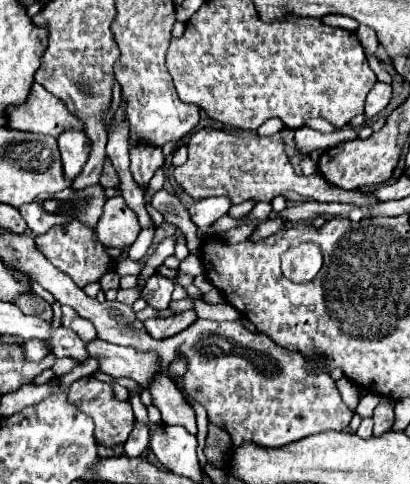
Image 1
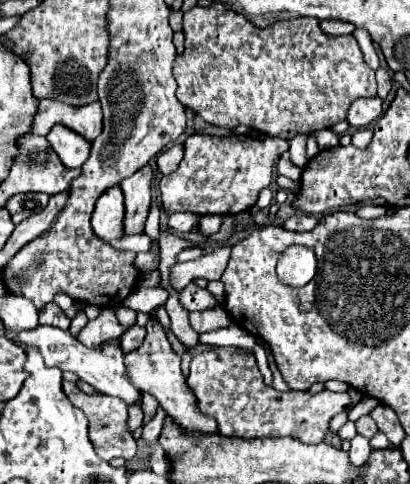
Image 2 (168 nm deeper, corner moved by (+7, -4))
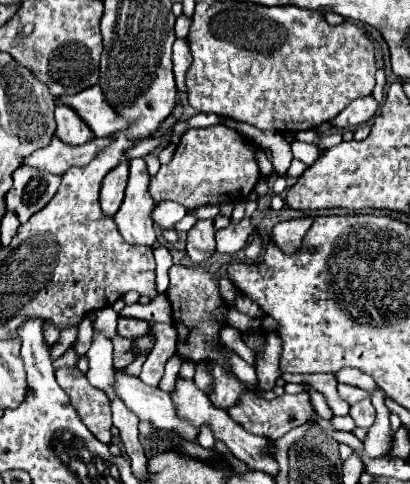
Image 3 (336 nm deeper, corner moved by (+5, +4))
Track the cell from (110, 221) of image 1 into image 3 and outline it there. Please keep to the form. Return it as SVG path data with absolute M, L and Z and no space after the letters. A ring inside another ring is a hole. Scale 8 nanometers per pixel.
M117 164L103 180L101 188L101 208L105 214L115 216L115 212L121 206L121 200L125 196L125 186L127 186L127 174L129 174L129 164Z

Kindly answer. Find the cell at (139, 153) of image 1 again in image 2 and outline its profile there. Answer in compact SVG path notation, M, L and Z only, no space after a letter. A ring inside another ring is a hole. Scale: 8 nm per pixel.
M147 164L121 182L125 194L125 234L143 232L151 204L151 178L153 172Z

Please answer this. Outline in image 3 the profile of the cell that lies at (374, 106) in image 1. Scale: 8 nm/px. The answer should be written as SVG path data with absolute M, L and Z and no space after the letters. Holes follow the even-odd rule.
M371 96L353 100L343 112L339 112L339 116L335 116L335 120L331 120L331 126L337 130L347 130L347 126L357 128L361 124L367 124L375 116L377 108L379 104Z

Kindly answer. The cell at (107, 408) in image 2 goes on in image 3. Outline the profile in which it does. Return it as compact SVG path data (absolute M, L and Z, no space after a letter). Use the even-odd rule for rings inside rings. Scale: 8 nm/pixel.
M61 366L55 370L59 386L71 400L71 406L79 412L79 418L87 428L103 440L103 444L111 442L111 404L105 392L93 388L85 374L77 366Z

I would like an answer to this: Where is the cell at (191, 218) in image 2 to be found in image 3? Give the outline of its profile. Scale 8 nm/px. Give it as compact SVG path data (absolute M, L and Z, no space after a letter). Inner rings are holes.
M157 202L151 212L153 222L161 228L173 228L183 216L185 216L185 208L175 202Z

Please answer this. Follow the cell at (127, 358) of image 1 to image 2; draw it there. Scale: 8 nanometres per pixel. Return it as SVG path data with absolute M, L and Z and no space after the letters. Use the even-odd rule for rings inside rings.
M151 314L147 326L147 336L145 342L135 350L135 352L127 352L125 354L125 370L129 372L129 380L133 386L137 386L141 392L149 392L151 396L157 398L157 402L161 404L161 408L173 416L183 428L191 430L193 434L211 434L217 432L217 422L205 414L199 412L197 408L197 398L189 392L183 374L181 374L181 358L173 352L165 330L161 326L161 322L157 320L157 316Z

